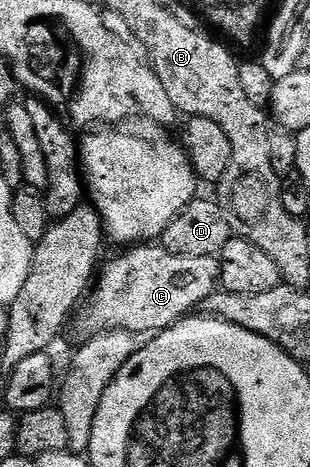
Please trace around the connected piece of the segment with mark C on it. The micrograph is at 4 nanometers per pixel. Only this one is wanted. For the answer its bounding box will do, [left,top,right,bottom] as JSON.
[82,246,220,334]

